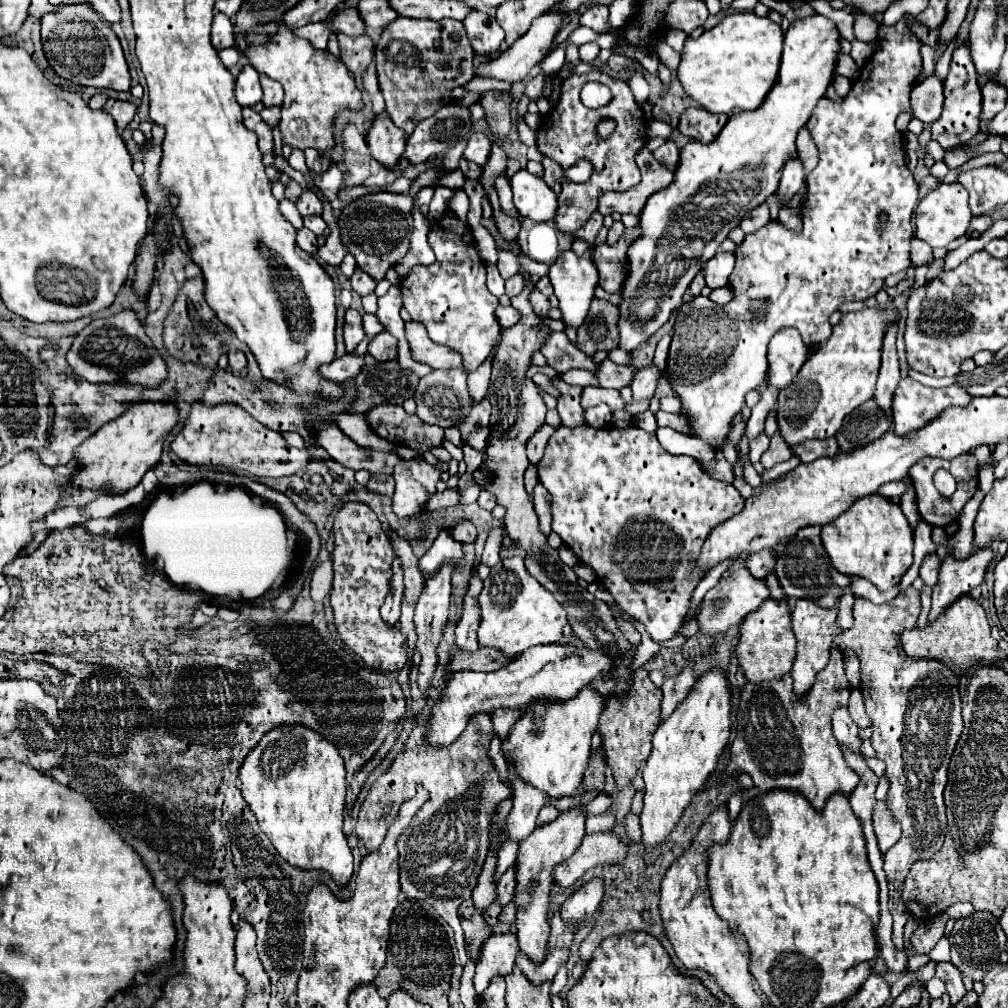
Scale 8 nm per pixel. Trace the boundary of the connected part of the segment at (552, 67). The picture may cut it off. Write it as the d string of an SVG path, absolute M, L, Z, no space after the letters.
M564 47L556 49L554 53L550 53L550 55L542 61L542 73L544 73L544 75L550 75L552 71L556 73L562 65L564 65Z

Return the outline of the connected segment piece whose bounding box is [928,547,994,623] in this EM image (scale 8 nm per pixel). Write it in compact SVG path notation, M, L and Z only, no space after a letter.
M990 547L974 551L964 561L954 559L950 553L946 555L940 569L940 583L932 589L932 609L928 615L928 623L934 623L938 615L942 615L946 607L950 607L950 603L956 603L962 595L968 595L984 581L992 557L994 553Z

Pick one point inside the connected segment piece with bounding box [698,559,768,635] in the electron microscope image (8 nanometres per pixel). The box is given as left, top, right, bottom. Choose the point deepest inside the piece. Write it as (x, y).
(738, 593)

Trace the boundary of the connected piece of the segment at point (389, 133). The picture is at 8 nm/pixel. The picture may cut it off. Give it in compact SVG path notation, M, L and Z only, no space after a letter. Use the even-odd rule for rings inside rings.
M384 113L378 115L372 127L368 129L366 143L370 149L370 155L388 169L394 169L404 153L404 131L392 123L392 119Z

